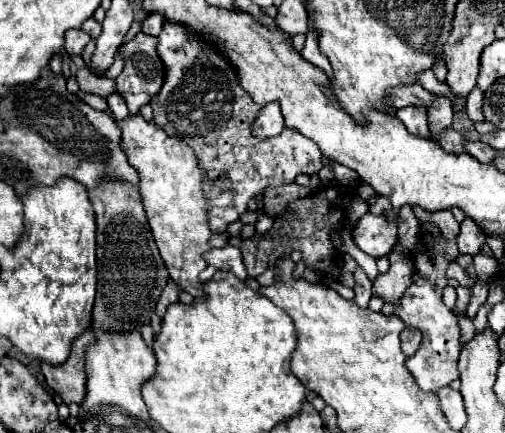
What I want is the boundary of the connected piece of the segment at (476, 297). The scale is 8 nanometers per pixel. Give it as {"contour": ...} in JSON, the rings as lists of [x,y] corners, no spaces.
{"contour":[[[476,282],[476,286],[472,288],[472,300],[468,304],[468,310],[466,310],[467,316],[473,320],[472,316],[476,316],[478,308],[486,302],[488,298],[488,284],[486,282]]]}

